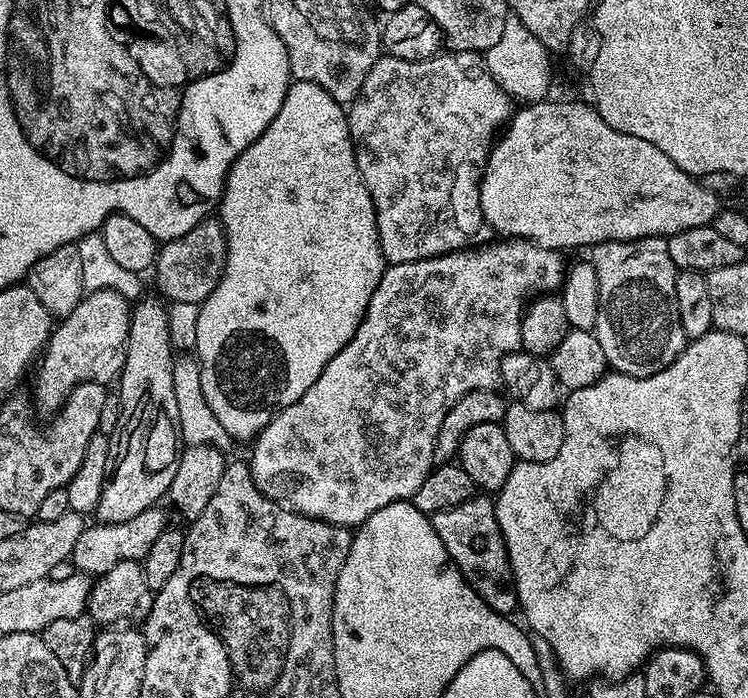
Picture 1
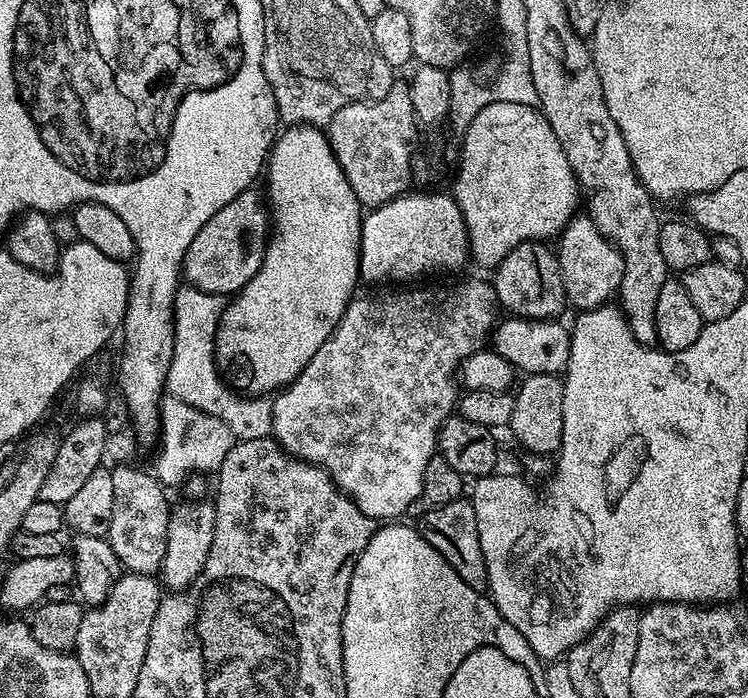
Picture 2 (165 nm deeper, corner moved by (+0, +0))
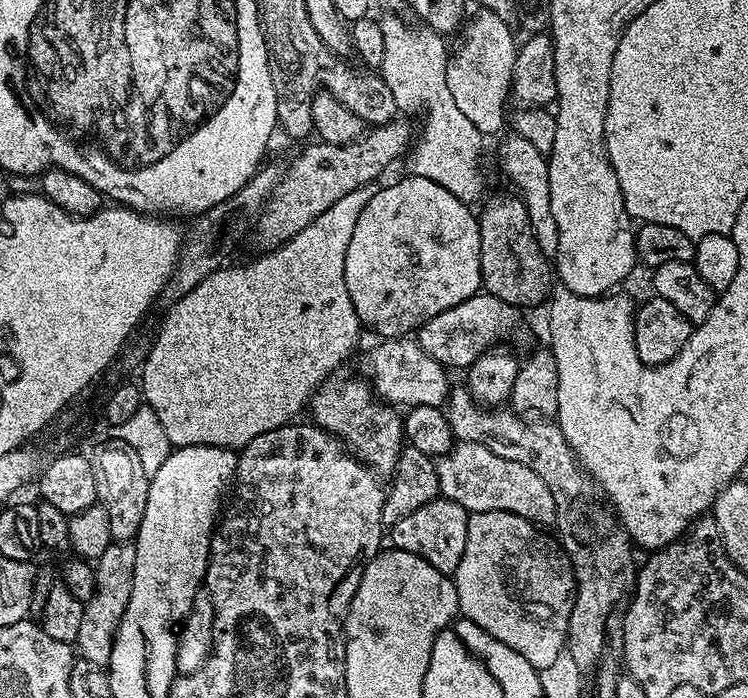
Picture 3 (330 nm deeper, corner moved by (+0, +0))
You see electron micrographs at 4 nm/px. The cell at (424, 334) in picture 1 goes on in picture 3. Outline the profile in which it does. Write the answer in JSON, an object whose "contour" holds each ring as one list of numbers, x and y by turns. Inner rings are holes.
{"contour":[[329,378,312,394,310,401,311,419,319,428,331,432,339,438,341,445,361,464,371,468,381,477,391,477,400,457,401,448,405,447,404,421,395,407,381,402,371,383,364,380,336,380]]}

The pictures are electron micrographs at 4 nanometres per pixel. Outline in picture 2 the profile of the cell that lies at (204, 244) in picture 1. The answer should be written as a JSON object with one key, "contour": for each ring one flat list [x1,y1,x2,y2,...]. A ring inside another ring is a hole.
{"contour":[[251,187,238,194,234,202,222,206,222,210,218,210,214,218,194,234,194,242,190,242,182,265,183,279,191,287,228,298,243,290,246,282,258,274,268,249,270,212,265,197,256,191]]}

